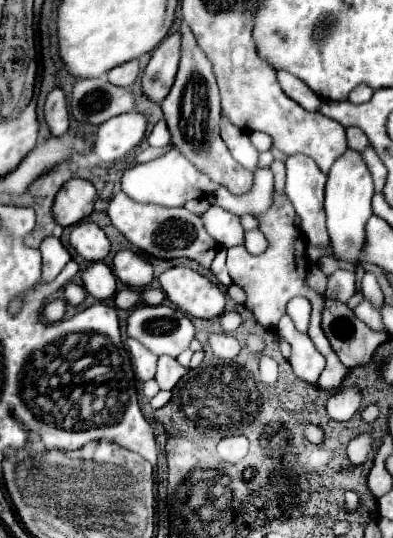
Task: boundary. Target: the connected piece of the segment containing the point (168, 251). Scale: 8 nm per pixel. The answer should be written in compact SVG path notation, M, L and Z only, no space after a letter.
M118 191L110 197L106 213L108 213L112 225L134 247L138 247L140 251L144 251L152 257L160 257L160 259L188 257L188 259L198 261L202 267L210 267L210 263L218 251L218 243L212 241L212 237L206 233L200 217L190 213L184 207L168 209L168 207L160 207L160 205L146 205L146 203L132 201L126 193Z

